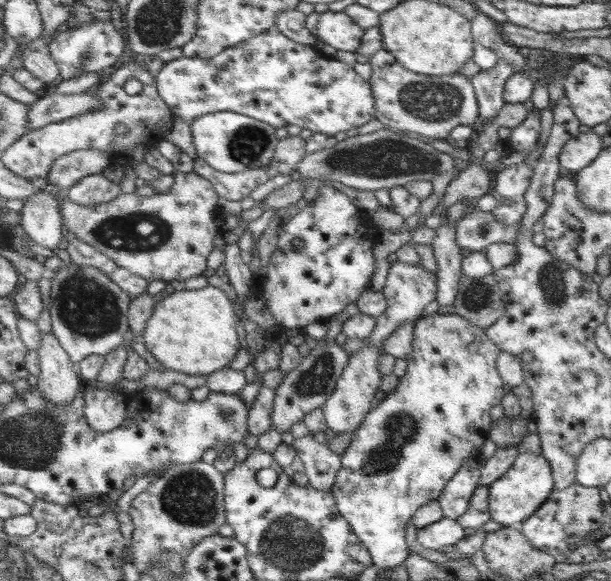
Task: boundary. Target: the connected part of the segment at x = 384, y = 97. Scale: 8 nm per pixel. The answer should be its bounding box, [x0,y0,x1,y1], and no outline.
[368,48,478,140]

